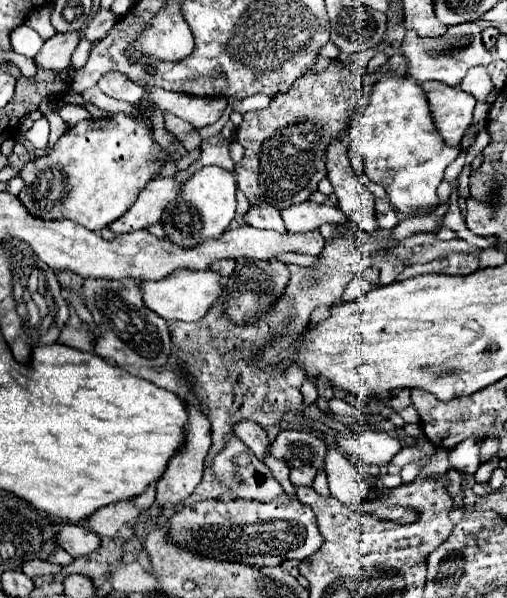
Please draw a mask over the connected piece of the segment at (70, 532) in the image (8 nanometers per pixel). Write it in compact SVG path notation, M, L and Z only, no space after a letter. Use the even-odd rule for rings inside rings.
M61 523L61 525L57 525L57 543L71 557L79 557L79 555L87 555L99 547L99 535L89 531L85 525Z

